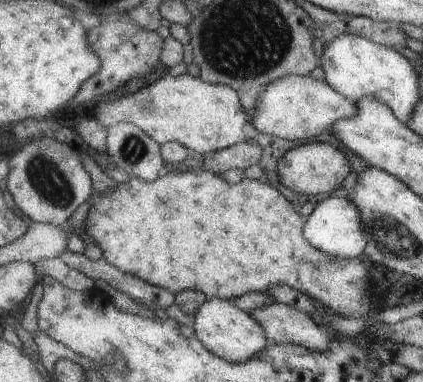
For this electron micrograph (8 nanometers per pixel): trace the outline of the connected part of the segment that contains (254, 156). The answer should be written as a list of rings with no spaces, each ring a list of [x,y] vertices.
[[[252,139],[237,143],[223,151],[217,152],[208,164],[202,163],[202,168],[221,175],[231,169],[247,169],[251,165],[258,164],[263,157],[263,149],[259,143]]]

